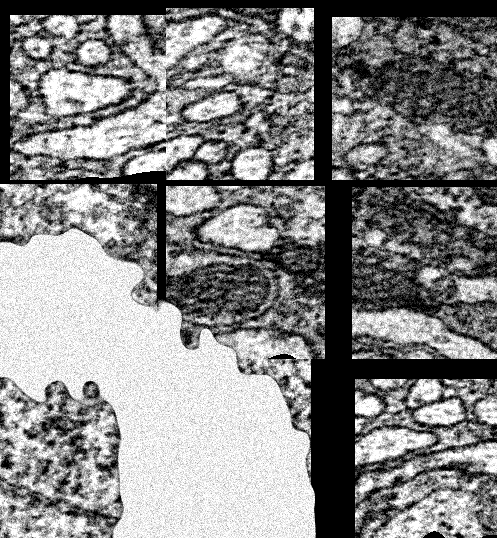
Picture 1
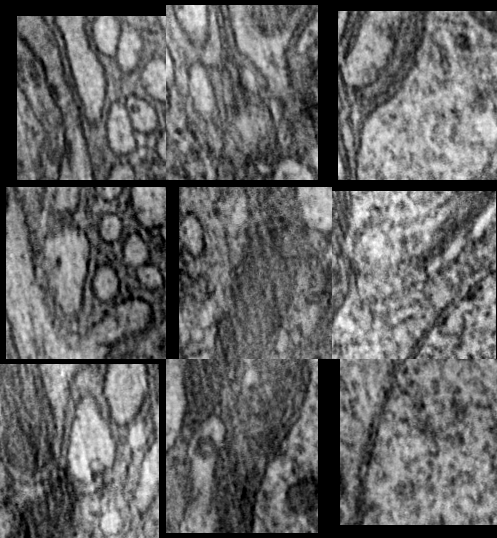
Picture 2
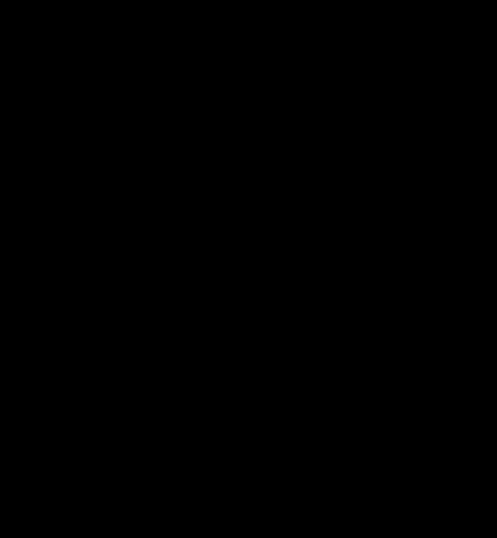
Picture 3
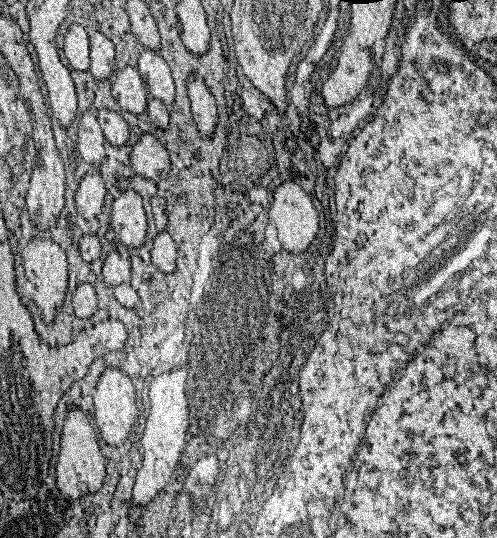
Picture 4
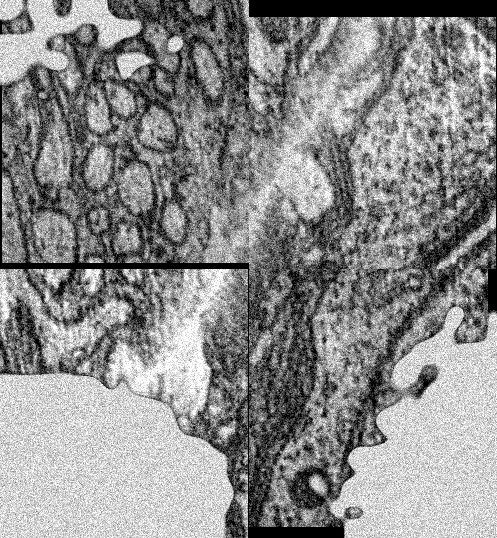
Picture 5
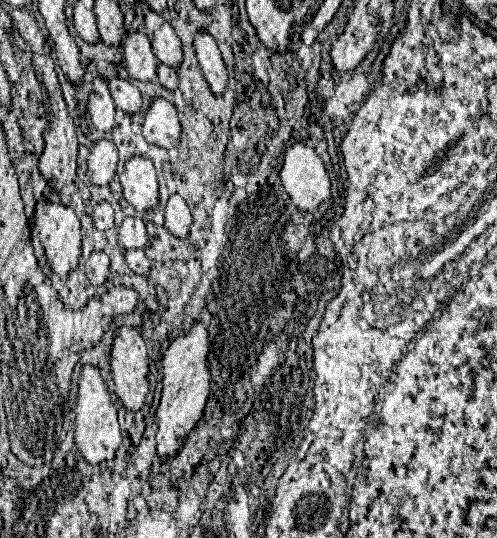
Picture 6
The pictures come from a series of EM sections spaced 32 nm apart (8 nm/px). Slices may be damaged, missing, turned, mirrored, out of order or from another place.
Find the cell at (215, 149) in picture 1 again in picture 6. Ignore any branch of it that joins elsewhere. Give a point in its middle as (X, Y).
(169, 79)

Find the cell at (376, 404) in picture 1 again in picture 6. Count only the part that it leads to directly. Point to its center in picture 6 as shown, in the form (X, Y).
(110, 16)

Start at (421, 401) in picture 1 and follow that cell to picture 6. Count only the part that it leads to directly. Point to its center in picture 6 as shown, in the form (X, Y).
(126, 96)

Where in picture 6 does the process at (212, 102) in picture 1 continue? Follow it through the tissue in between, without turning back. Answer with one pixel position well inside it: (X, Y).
(210, 57)

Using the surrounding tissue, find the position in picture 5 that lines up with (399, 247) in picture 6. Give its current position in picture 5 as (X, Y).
(403, 255)

